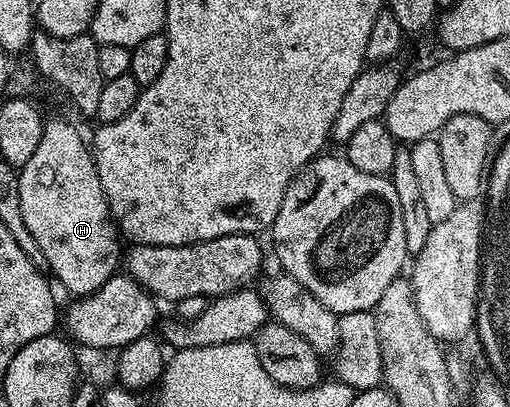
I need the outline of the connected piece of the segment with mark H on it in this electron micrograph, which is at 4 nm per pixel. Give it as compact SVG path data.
M56 118L54 120L47 119L44 123L43 136L38 147L34 150L34 155L26 162L18 172L19 178L19 197L21 199L21 209L23 222L29 227L30 234L37 239L38 246L42 249L42 254L45 255L48 267L47 269L51 272L51 275L62 282L66 286L69 295L79 298L81 296L90 296L98 289L101 288L112 275L115 275L117 271L118 256L122 254L122 248L120 252L120 238L118 230L115 226L115 221L112 219L111 212L109 210L108 200L105 197L105 191L102 190L101 179L98 178L97 166L95 157L91 151L87 148L86 140L84 140L81 134L68 122Z

